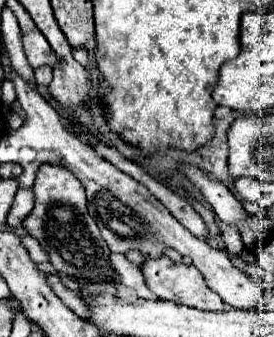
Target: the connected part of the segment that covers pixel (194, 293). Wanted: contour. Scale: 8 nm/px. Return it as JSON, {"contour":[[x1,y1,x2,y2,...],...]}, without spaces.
{"contour":[[161,256,157,260,153,260,153,258,145,260,143,266,141,266,141,272,145,276,145,284,161,300,171,300,171,302,185,304,185,306,191,306,191,308,197,308,197,310,217,310,217,312,225,310,225,304,223,304,221,296,217,296,215,292,211,292,205,286,203,276,195,266,185,266,183,262,177,264,177,262,169,260,167,256]]}

